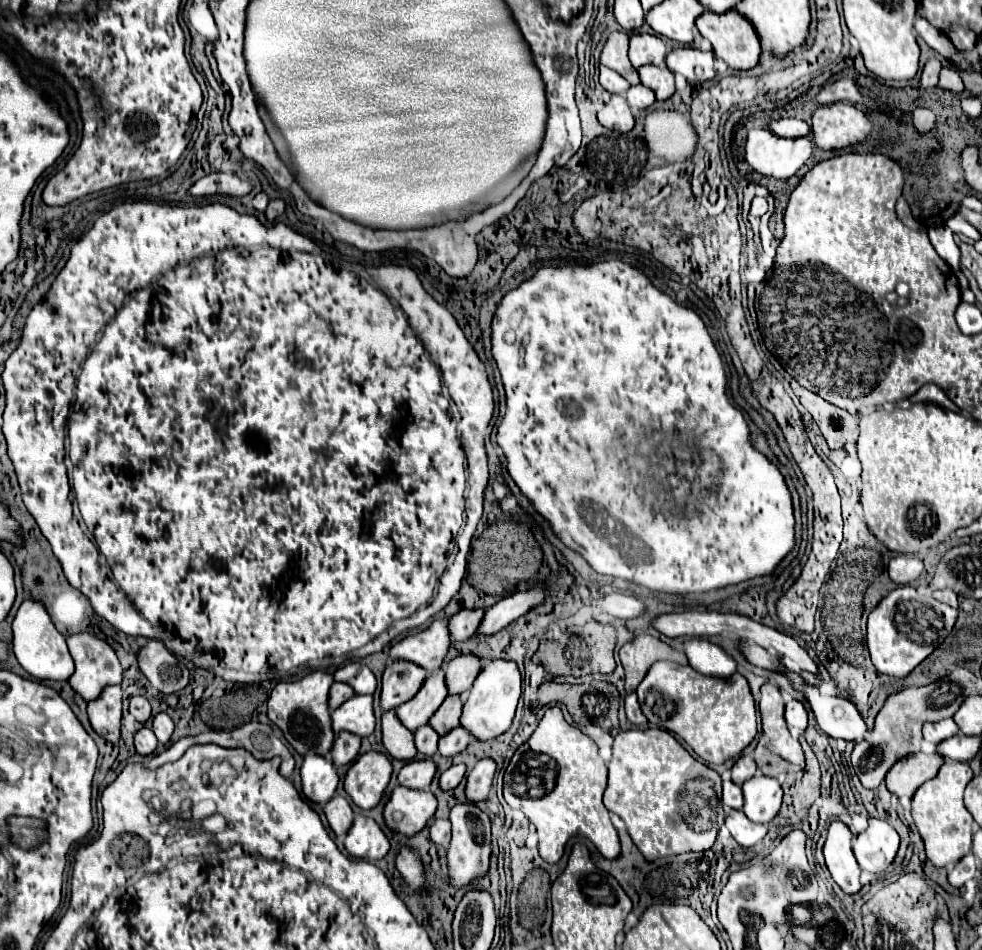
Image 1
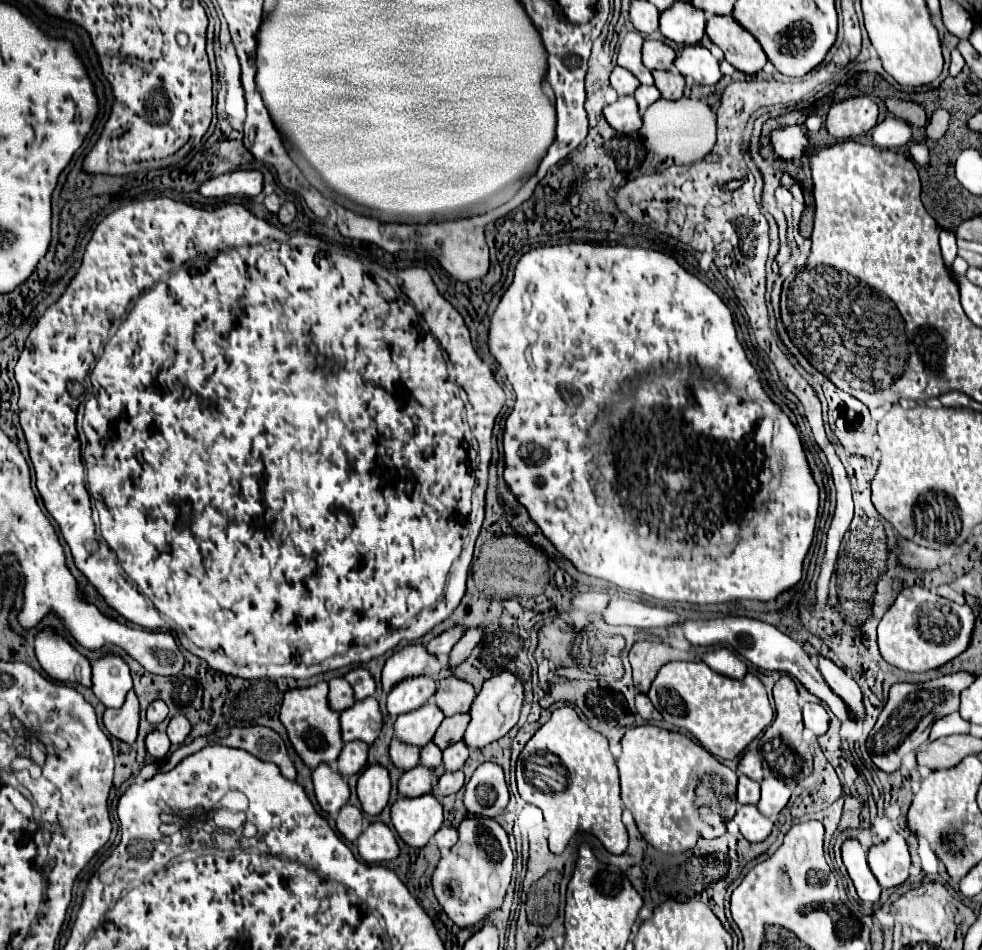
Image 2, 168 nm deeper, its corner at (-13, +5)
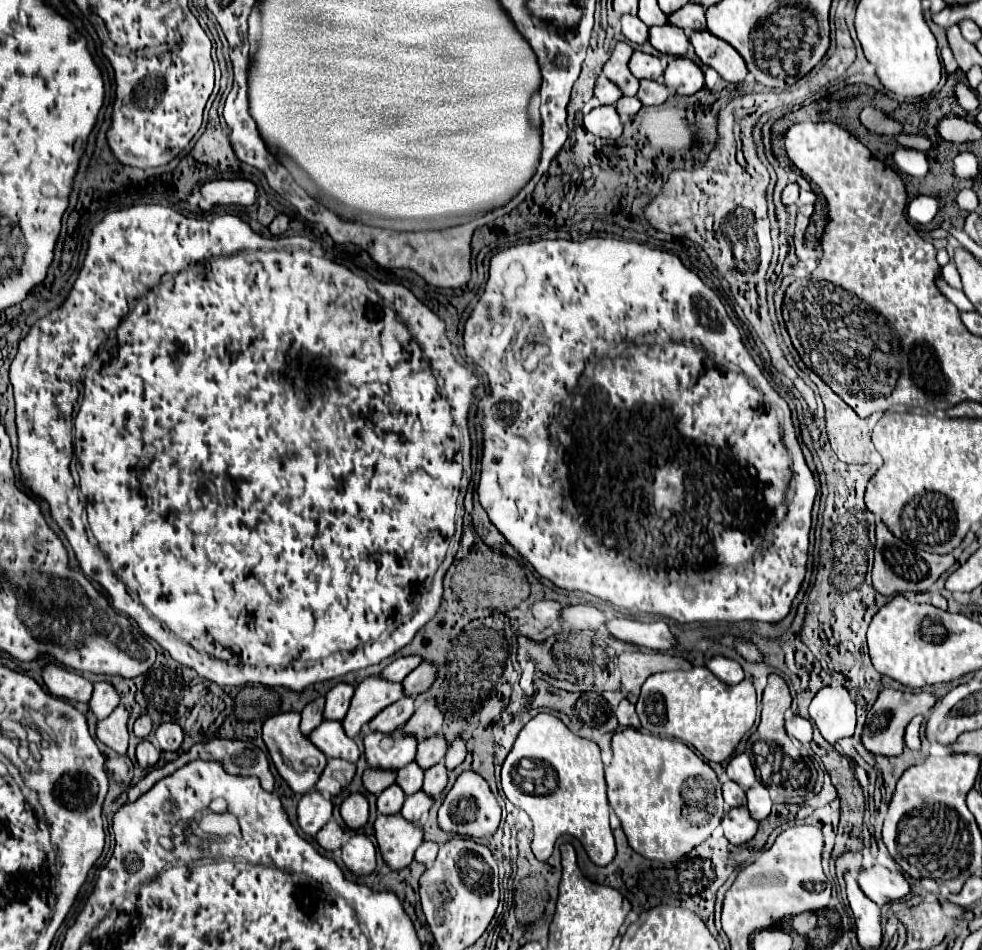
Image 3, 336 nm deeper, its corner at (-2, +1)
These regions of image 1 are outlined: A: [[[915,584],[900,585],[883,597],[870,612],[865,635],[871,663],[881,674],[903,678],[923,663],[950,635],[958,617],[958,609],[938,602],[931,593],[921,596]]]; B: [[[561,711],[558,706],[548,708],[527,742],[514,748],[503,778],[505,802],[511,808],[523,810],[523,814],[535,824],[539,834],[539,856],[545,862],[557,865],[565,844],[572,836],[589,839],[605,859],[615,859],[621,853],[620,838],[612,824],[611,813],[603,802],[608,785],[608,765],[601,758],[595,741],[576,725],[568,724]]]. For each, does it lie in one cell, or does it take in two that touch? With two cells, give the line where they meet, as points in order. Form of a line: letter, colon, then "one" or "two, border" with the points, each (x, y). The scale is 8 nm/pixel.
A: one
B: one

